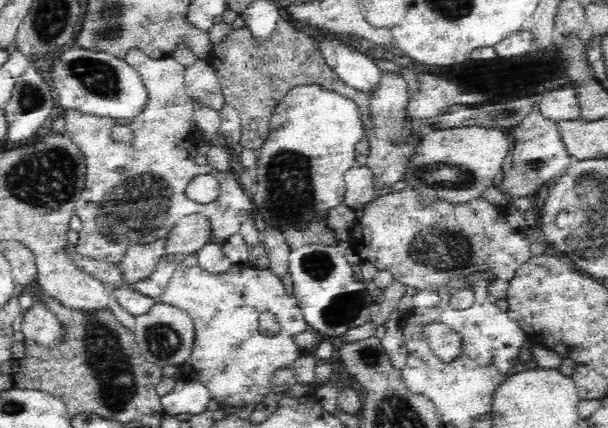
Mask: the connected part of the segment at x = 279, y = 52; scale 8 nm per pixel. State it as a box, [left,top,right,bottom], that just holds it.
[205,18,376,155]

